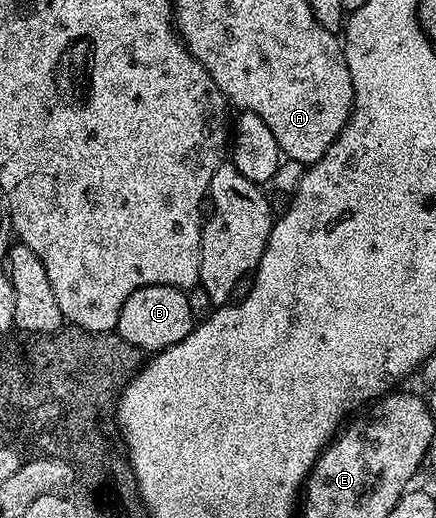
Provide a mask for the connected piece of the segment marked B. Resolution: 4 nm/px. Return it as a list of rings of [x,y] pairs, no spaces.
[[[149,285],[140,287],[128,295],[124,307],[120,307],[117,333],[128,339],[130,346],[146,347],[150,355],[172,347],[184,339],[194,329],[196,316],[190,301],[183,290],[171,285]]]

